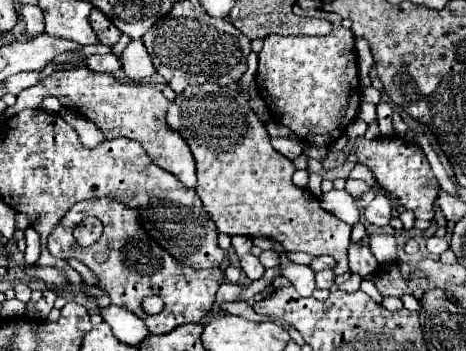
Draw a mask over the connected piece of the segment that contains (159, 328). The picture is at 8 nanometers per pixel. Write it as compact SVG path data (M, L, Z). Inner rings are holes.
M96 199L88 203L76 203L64 215L64 219L60 219L52 235L48 237L48 251L54 257L78 259L84 265L88 265L100 277L98 287L110 295L112 303L126 307L128 311L138 315L154 335L164 335L184 323L200 321L202 317L206 317L214 305L216 291L220 283L224 281L220 269L198 271L198 269L190 269L178 263L172 255L168 255L162 247L158 247L158 243L150 239L146 231L142 231L138 213L130 211L128 207L120 205L114 199ZM86 217L100 219L104 225L104 231L102 231L102 237L94 245L80 247L72 231ZM150 295L160 295L164 299L164 309L160 315L144 313L142 299Z

